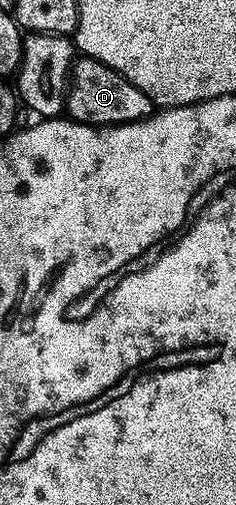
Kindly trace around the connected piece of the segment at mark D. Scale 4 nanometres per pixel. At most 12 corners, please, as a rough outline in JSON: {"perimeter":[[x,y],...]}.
{"perimeter":[[79,55],[65,113],[79,124],[126,124],[151,99],[112,66]]}

